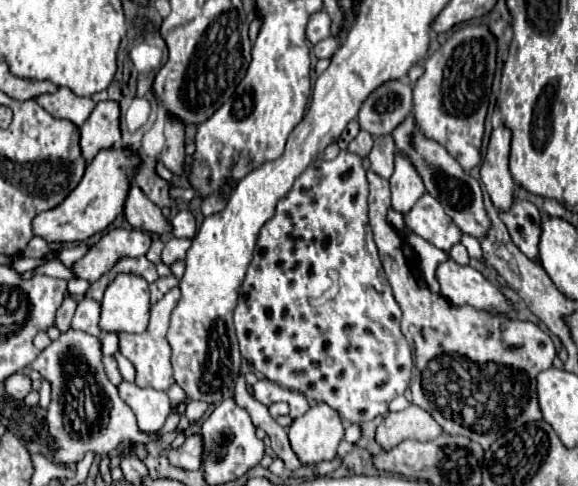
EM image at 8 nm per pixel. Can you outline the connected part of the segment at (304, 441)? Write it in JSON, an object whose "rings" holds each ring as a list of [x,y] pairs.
{"rings":[[[317,403],[293,421],[289,441],[301,463],[313,465],[333,461],[337,457],[337,447],[343,441],[339,413],[325,403]]]}

